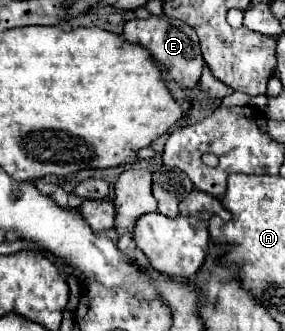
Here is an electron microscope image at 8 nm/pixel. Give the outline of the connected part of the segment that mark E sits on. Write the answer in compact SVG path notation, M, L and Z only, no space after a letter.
M149 16L147 20L129 20L123 28L123 36L127 42L143 46L153 60L169 72L169 76L181 88L195 88L203 70L203 56L199 48L199 40L195 30L179 20L171 20L167 16Z

